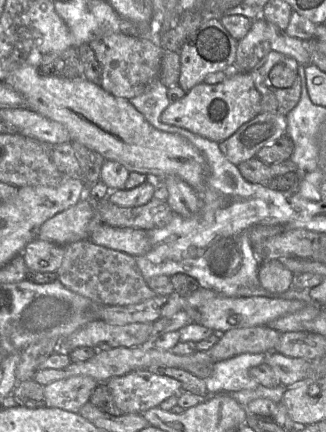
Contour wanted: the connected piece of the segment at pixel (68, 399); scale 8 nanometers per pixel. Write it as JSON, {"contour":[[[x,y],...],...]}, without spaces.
{"contour":[[[73,376],[44,386],[45,406],[78,413],[99,382],[90,376]]]}

